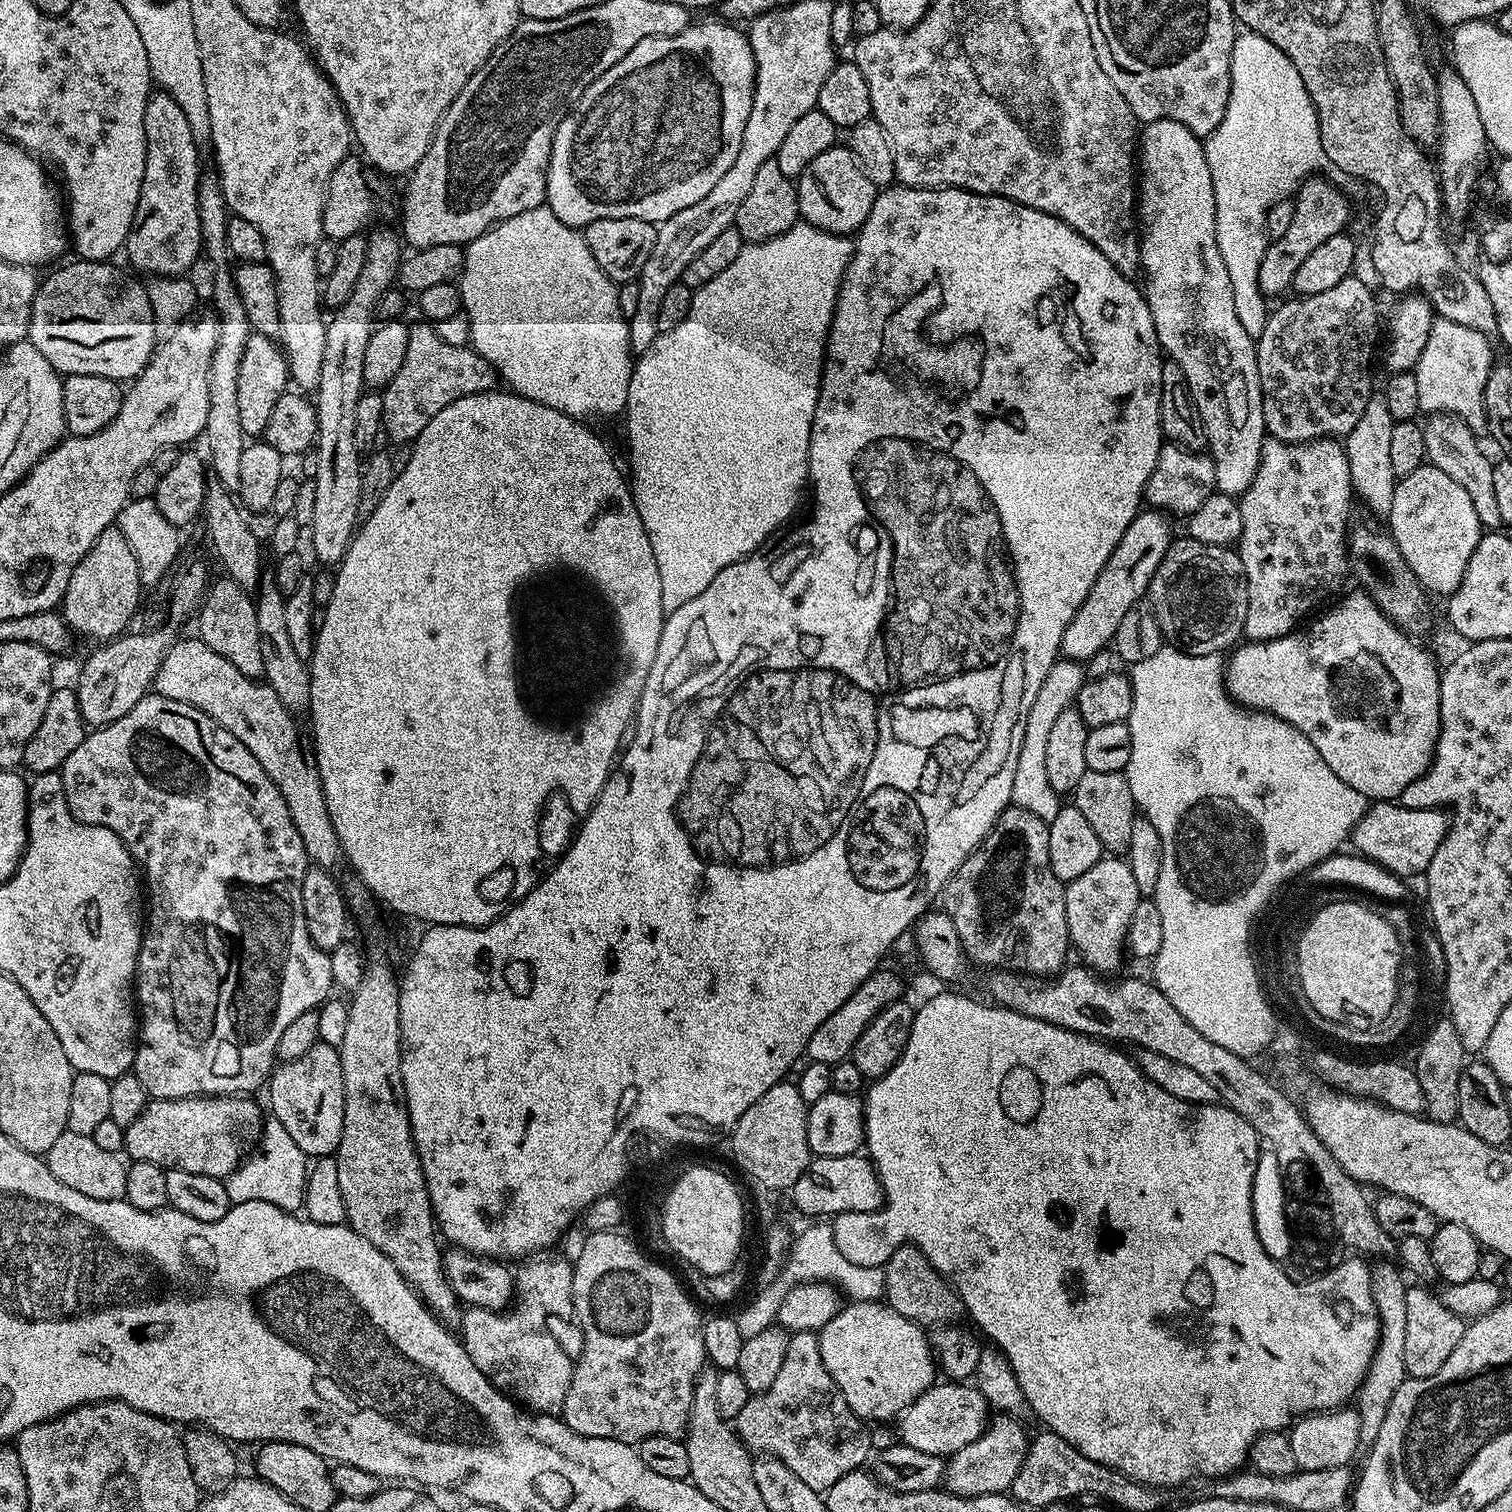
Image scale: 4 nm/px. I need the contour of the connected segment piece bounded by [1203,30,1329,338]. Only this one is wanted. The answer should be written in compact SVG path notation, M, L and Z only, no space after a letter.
M1244 30L1237 35L1230 58L1230 96L1224 103L1222 122L1218 122L1215 130L1203 141L1203 146L1210 166L1210 178L1214 182L1218 250L1234 290L1238 322L1242 322L1246 334L1259 338L1270 315L1269 305L1264 305L1266 297L1258 286L1258 266L1262 266L1264 252L1270 243L1266 214L1270 214L1270 206L1289 199L1305 180L1319 173L1316 172L1319 168L1327 169L1329 163L1322 150L1316 107L1306 86L1302 86L1298 70L1294 70L1294 62L1290 62L1274 42L1262 38L1257 32Z

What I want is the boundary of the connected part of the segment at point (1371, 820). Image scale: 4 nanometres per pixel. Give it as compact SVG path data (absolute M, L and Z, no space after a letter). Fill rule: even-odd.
M1376 802L1352 828L1350 844L1355 851L1401 878L1427 873L1434 850L1446 838L1450 816L1439 808L1403 808L1400 802Z

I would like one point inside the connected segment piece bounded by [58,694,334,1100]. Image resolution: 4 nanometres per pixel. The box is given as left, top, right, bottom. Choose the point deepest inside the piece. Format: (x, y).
(226, 963)

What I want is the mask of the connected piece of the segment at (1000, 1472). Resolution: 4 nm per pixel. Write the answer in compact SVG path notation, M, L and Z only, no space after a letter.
M1012 1414L993 1415L988 1421L988 1427L977 1440L947 1457L943 1487L955 1496L1007 1493L1028 1454L1030 1443L1030 1432L1016 1420L1019 1419Z

